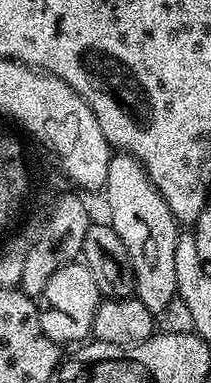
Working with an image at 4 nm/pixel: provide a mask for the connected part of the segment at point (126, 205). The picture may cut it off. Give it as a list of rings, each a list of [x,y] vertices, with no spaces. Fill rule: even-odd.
[[[116,152],[109,163],[109,175],[105,186],[107,193],[107,213],[109,223],[117,235],[121,235],[121,243],[125,243],[125,251],[131,260],[131,271],[134,274],[134,296],[152,315],[159,315],[162,309],[176,300],[175,284],[177,275],[173,267],[175,244],[181,229],[175,216],[169,211],[169,203],[161,199],[157,187],[143,170],[143,164],[128,153]]]

